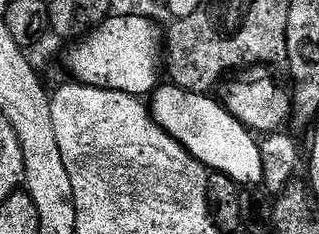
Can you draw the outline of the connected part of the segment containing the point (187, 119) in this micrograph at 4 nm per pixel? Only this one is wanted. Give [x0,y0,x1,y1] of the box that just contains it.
[148,83,262,187]

